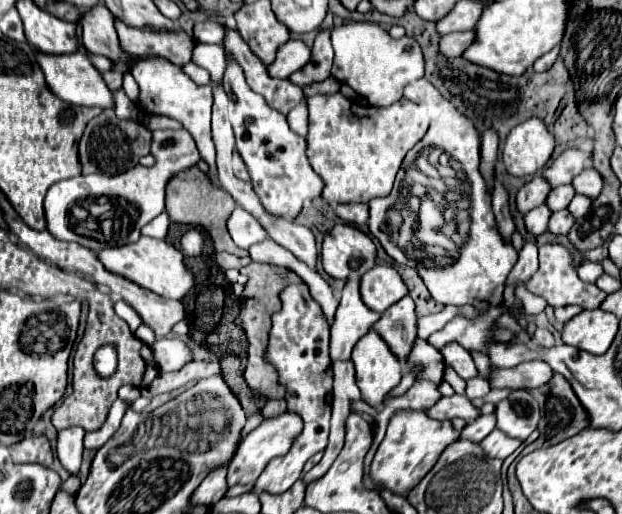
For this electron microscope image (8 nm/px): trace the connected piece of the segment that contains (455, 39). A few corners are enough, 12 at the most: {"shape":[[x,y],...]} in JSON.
{"shape":[[473,31],[441,37],[443,57],[459,57],[473,41]]}

